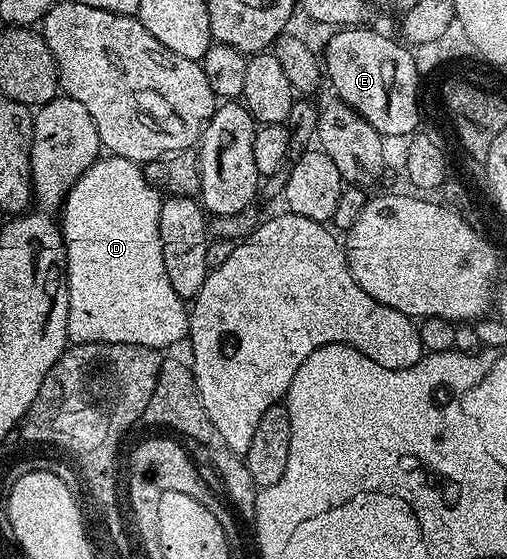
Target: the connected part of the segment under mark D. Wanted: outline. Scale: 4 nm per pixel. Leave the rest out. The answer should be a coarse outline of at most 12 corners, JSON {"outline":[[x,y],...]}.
{"outline":[[95,161],[61,205],[67,338],[166,350],[161,193]]}

